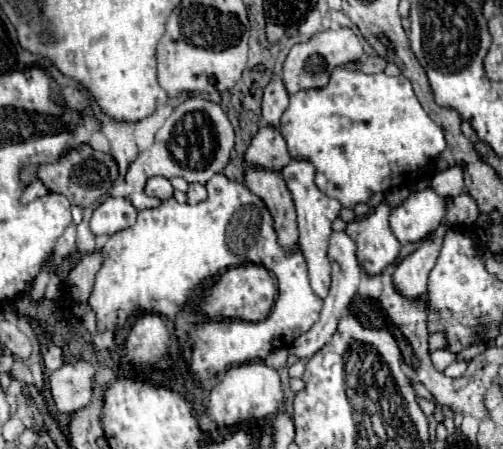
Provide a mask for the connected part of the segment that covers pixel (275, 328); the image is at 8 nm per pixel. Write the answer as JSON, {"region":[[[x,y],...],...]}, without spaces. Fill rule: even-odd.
{"region":[[[220,173],[212,177],[212,181],[208,181],[206,189],[208,189],[208,199],[198,205],[188,205],[188,203],[180,205],[176,199],[168,199],[154,209],[140,211],[138,221],[132,227],[110,235],[102,249],[104,261],[100,271],[96,273],[94,289],[88,299],[88,307],[96,315],[96,331],[116,333],[128,323],[130,317],[142,315],[142,313],[156,313],[174,321],[182,311],[180,307],[190,303],[194,293],[202,285],[212,281],[212,277],[218,277],[220,273],[224,273],[226,267],[240,267],[246,263],[264,265],[278,279],[278,297],[270,315],[252,325],[240,319],[216,319],[216,321],[206,319],[204,323],[196,323],[188,333],[188,345],[192,349],[192,359],[190,359],[192,381],[210,379],[220,371],[230,369],[232,365],[250,363],[254,359],[266,359],[270,351],[278,347],[290,347],[296,337],[306,333],[318,321],[320,309],[322,309],[322,299],[316,297],[310,289],[306,261],[302,253],[300,251],[286,253],[284,249],[280,249],[276,241],[276,233],[272,229],[272,217],[264,201],[260,201],[260,197],[250,193],[244,185],[230,181]]]}

